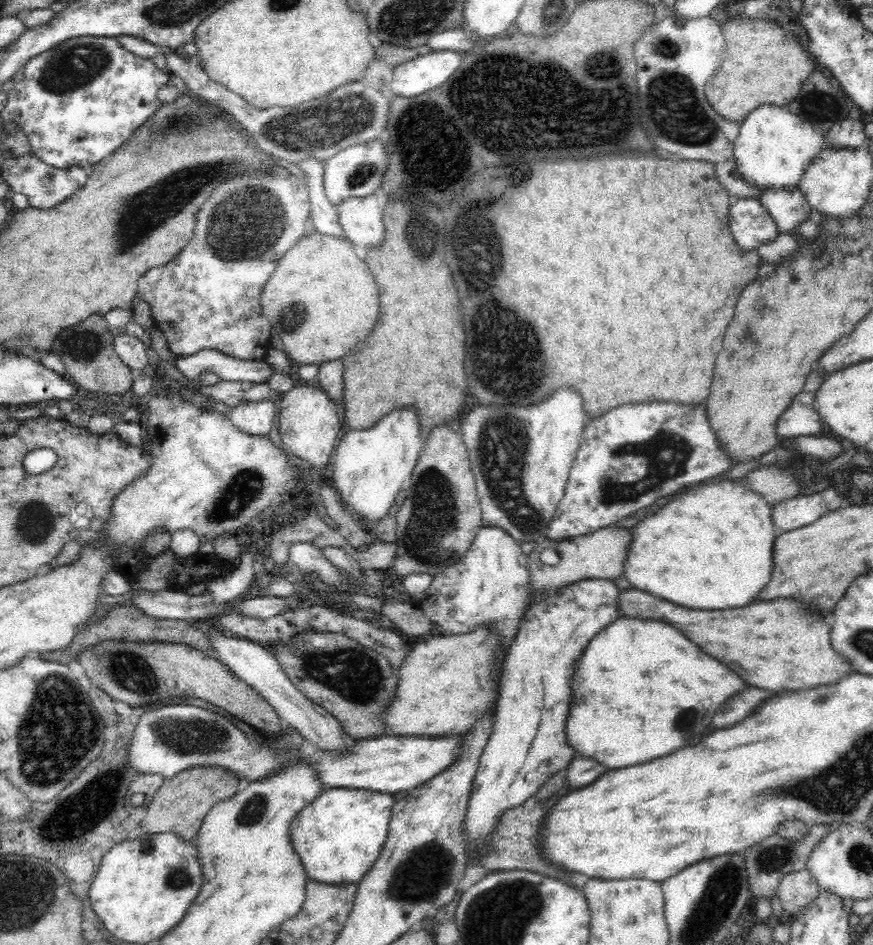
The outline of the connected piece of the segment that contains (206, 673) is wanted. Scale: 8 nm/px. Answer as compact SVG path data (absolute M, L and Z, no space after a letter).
M112 637L84 649L77 657L92 685L101 688L112 700L126 702L131 707L150 706L158 699L186 695L224 708L230 716L237 716L265 734L278 735L285 726L259 692L232 674L217 659L188 644L132 643L130 639Z

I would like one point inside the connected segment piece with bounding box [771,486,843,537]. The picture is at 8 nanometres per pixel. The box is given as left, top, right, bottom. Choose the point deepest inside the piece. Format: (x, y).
(797, 512)

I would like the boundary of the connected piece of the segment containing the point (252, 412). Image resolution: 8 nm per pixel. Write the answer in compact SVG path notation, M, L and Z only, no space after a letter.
M275 398L260 402L237 401L228 417L242 432L268 436L276 418Z

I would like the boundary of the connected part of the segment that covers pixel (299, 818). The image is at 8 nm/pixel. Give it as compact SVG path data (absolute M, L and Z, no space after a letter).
M333 788L322 791L312 804L297 812L290 823L289 835L307 878L331 885L357 884L380 856L394 804L391 794Z

